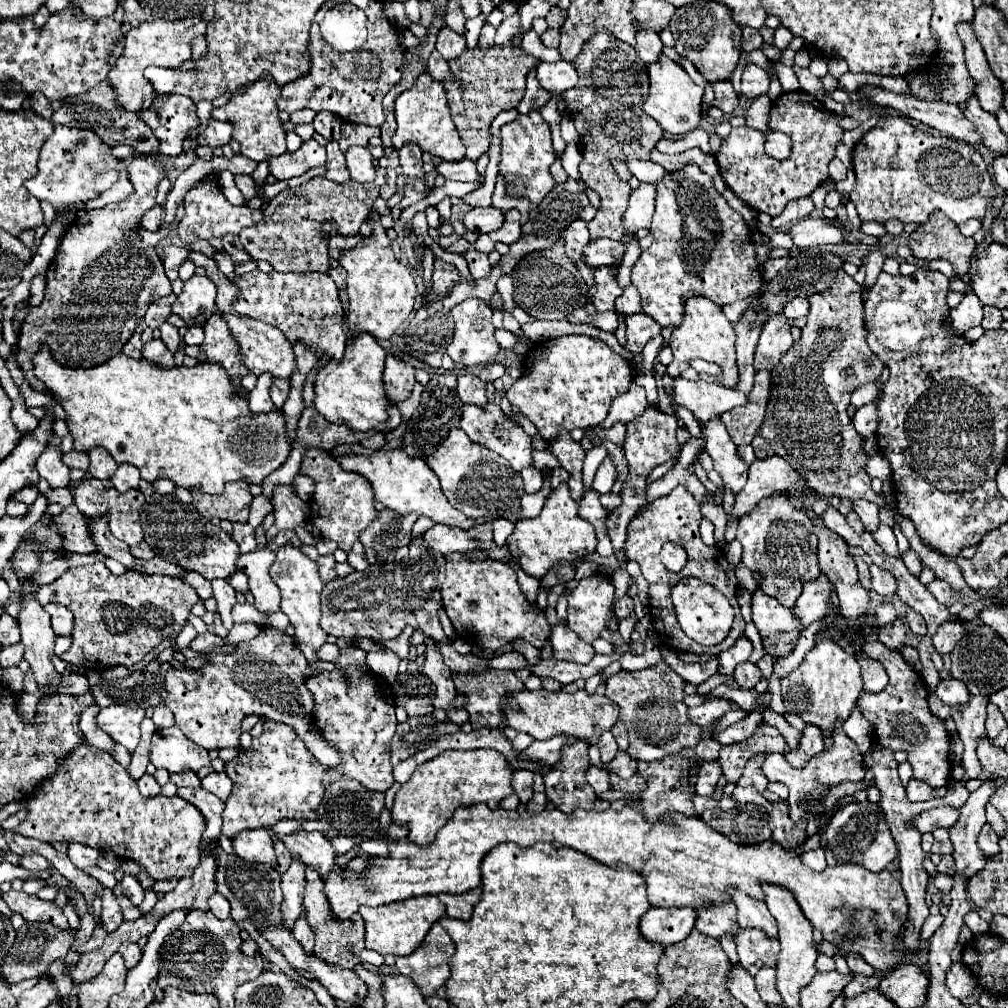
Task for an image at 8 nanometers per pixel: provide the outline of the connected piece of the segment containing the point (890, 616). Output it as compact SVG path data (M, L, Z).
M885 603L885 605L877 605L877 625L885 625L889 621L893 621L897 615L895 615L895 607L891 603Z

